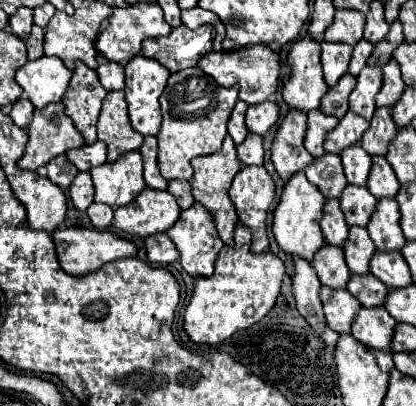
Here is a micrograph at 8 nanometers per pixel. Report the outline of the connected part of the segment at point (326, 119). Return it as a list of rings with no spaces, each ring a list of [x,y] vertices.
[[[320,110],[308,114],[308,130],[306,130],[304,146],[306,146],[306,150],[308,150],[314,158],[318,158],[318,156],[324,154],[324,148],[322,148],[324,138],[326,138],[326,134],[328,134],[336,124],[338,124],[338,118],[336,118],[336,116],[328,116],[328,114],[320,112]]]

